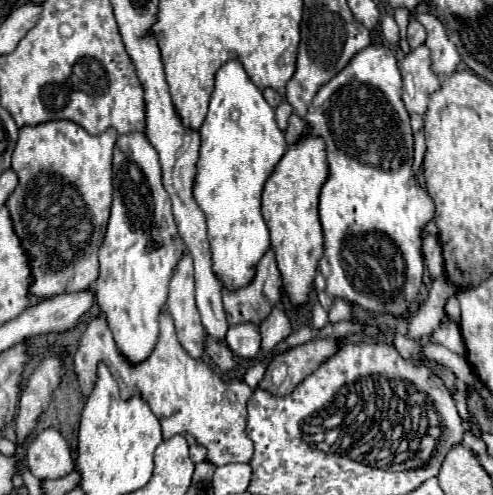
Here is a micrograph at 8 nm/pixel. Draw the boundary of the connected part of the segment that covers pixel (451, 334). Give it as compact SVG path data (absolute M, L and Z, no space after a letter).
M456 322L443 323L435 332L433 332L433 342L443 344L445 348L449 348L451 352L459 354L459 356L467 356L467 348L463 344L463 336L461 336L460 328Z

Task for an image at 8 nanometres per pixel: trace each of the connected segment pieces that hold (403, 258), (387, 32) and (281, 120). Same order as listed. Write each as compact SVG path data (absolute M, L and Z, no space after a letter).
M369 44L367 48L363 48L361 52L357 52L351 62L335 76L331 78L327 84L323 84L317 92L317 96L313 98L313 104L309 106L309 112L305 116L309 128L313 134L319 134L325 138L327 142L327 162L329 162L329 180L323 184L321 188L321 196L319 196L319 218L321 218L321 226L323 226L323 240L325 240L325 252L323 258L319 260L319 268L327 280L327 294L331 298L343 298L351 304L359 304L365 310L371 312L385 312L385 314L393 314L393 316L401 316L411 304L413 300L417 300L419 296L419 288L421 288L421 278L423 278L423 228L429 220L433 220L435 214L435 204L429 198L429 194L417 184L411 164L413 164L413 132L411 132L411 124L409 124L409 114L401 102L401 74L397 68L397 60L393 56L393 52L385 46L373 46Z
M385 16L381 20L381 28L383 28L383 36L387 38L387 42L391 42L391 44L399 42L399 26L393 20L393 16Z
M287 102L279 104L277 110L275 110L275 118L277 118L277 124L279 124L279 130L281 130L281 132L287 130L287 120L289 120L289 116L291 116L291 106L289 106Z

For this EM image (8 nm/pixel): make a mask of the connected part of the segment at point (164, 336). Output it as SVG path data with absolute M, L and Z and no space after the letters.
M163 310L159 316L159 340L151 356L135 366L119 352L105 316L99 314L89 318L73 356L77 382L85 398L91 394L95 384L97 360L103 360L109 366L123 398L137 394L149 404L151 412L161 422L165 440L181 434L187 438L189 446L203 444L207 448L207 460L215 466L229 462L251 462L253 442L243 432L243 420L247 418L245 406L253 390L243 380L223 382L203 360L193 360L179 344L173 320L167 310Z

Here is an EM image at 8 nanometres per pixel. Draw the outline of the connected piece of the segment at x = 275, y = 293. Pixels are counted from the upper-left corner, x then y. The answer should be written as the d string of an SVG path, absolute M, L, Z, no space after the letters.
M269 248L257 264L255 278L249 286L239 290L223 288L223 308L227 312L229 326L241 322L261 324L275 302L283 296L283 276L277 268L275 252Z

